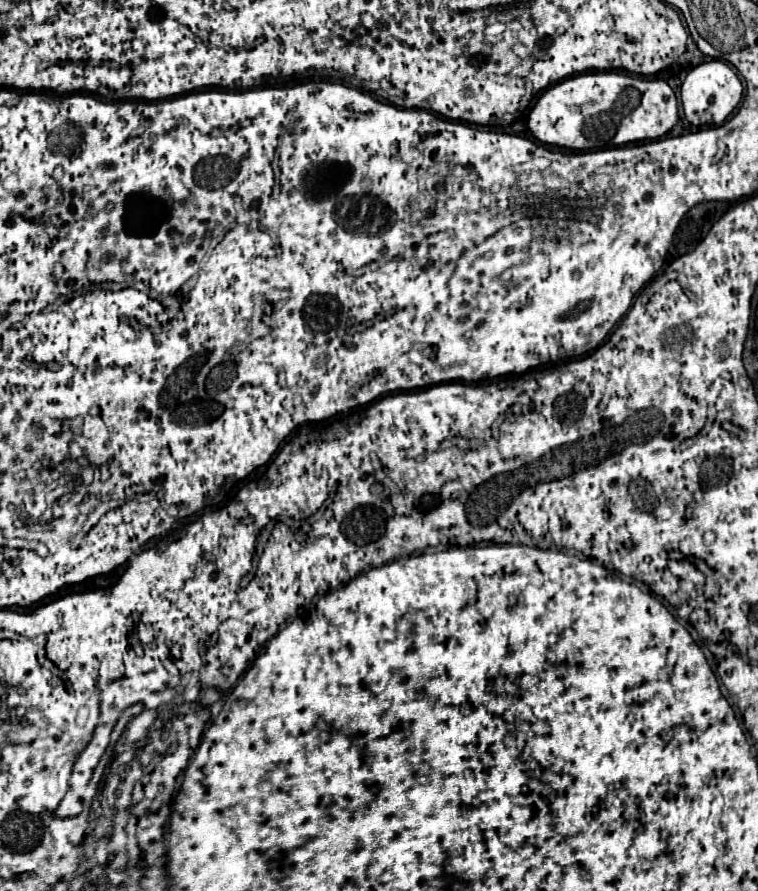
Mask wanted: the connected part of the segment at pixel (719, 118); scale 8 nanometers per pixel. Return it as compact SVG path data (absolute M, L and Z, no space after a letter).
M712 60L704 62L696 68L690 70L690 74L686 76L686 80L682 82L682 108L684 108L684 116L692 126L718 126L721 125L732 110L738 106L738 102L742 100L742 82L736 76L736 72L732 70L732 66L723 60Z

